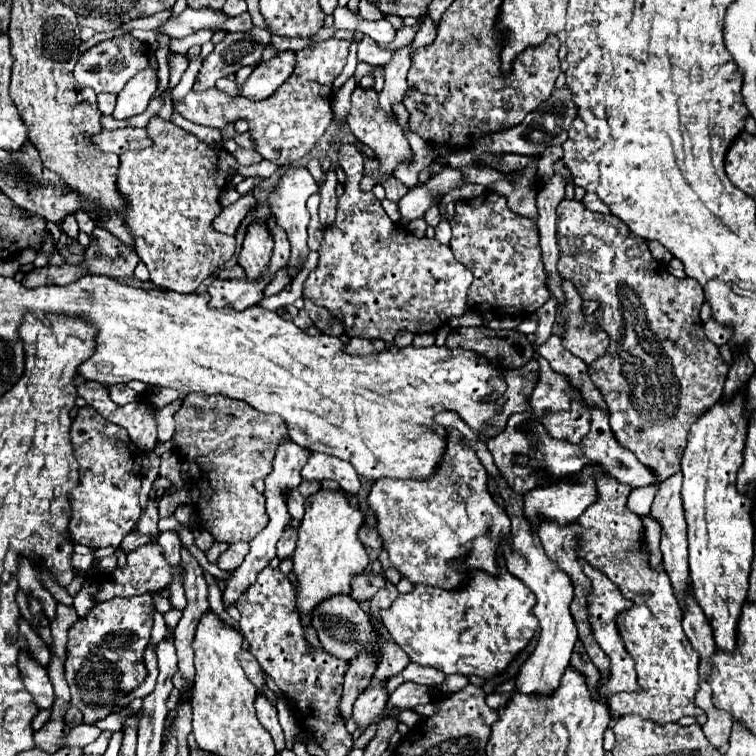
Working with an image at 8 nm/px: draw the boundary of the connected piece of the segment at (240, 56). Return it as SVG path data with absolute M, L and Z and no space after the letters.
M253 26L251 32L227 34L225 40L215 44L215 50L203 60L193 90L211 88L219 78L235 74L241 66L255 64L267 44L271 44L269 32L257 26Z

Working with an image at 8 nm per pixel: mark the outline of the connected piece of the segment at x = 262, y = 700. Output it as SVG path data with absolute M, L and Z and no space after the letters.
M257 694L257 698L255 698L255 710L257 710L259 722L269 730L269 734L273 734L277 752L281 752L285 748L285 738L283 738L283 732L281 732L279 720L277 720L275 706L269 702L269 698L265 694Z

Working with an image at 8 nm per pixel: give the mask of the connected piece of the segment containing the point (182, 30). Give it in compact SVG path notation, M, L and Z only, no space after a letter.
M185 8L179 16L171 16L165 24L161 24L157 28L157 32L169 36L169 38L185 38L201 28L217 28L227 20L227 16L223 12L215 14L213 10L191 10Z

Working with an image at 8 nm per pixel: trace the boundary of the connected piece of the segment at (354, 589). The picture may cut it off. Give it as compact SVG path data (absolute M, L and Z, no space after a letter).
M369 568L365 572L359 572L353 576L353 582L351 582L351 592L349 596L355 600L355 602L365 602L365 600L371 600L381 588L385 588L385 582L387 578L381 574L373 574Z

